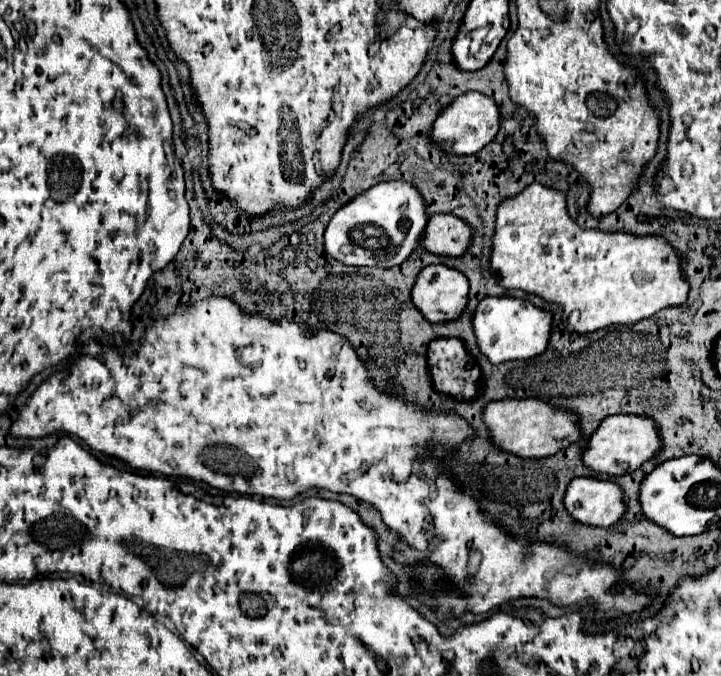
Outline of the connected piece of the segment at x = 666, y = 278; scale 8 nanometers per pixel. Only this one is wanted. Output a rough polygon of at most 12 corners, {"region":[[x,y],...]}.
{"region":[[532,184],[496,214],[502,288],[584,334],[682,306],[662,236],[586,230]]}

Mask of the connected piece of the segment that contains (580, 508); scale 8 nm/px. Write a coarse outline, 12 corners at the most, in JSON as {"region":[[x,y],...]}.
{"region":[[574,478],[564,506],[578,522],[602,528],[626,512],[622,488]]}

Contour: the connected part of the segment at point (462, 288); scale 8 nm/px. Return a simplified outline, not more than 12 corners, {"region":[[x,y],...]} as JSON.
{"region":[[424,268],[412,290],[430,322],[452,322],[468,304],[468,278]]}

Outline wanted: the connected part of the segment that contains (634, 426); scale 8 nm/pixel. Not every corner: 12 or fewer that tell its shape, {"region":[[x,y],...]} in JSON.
{"region":[[610,416],[592,434],[584,464],[622,476],[664,444],[648,416]]}

